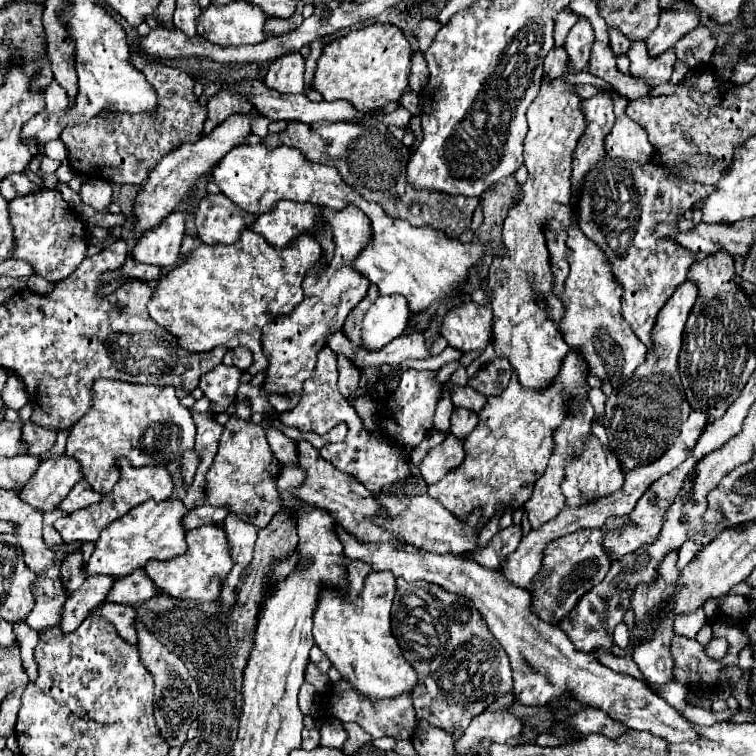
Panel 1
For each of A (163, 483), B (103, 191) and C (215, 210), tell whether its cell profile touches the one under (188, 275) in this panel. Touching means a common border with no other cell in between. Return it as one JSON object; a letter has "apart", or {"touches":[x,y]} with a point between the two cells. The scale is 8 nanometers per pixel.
{"A":"apart","B":"apart","C":{"touches":[223,243]}}

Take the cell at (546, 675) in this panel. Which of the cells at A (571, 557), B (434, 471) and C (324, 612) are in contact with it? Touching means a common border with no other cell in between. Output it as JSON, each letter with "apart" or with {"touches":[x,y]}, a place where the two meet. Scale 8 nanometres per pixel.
{"A":{"touches":[536,613]},"B":"apart","C":{"touches":[386,570]}}

